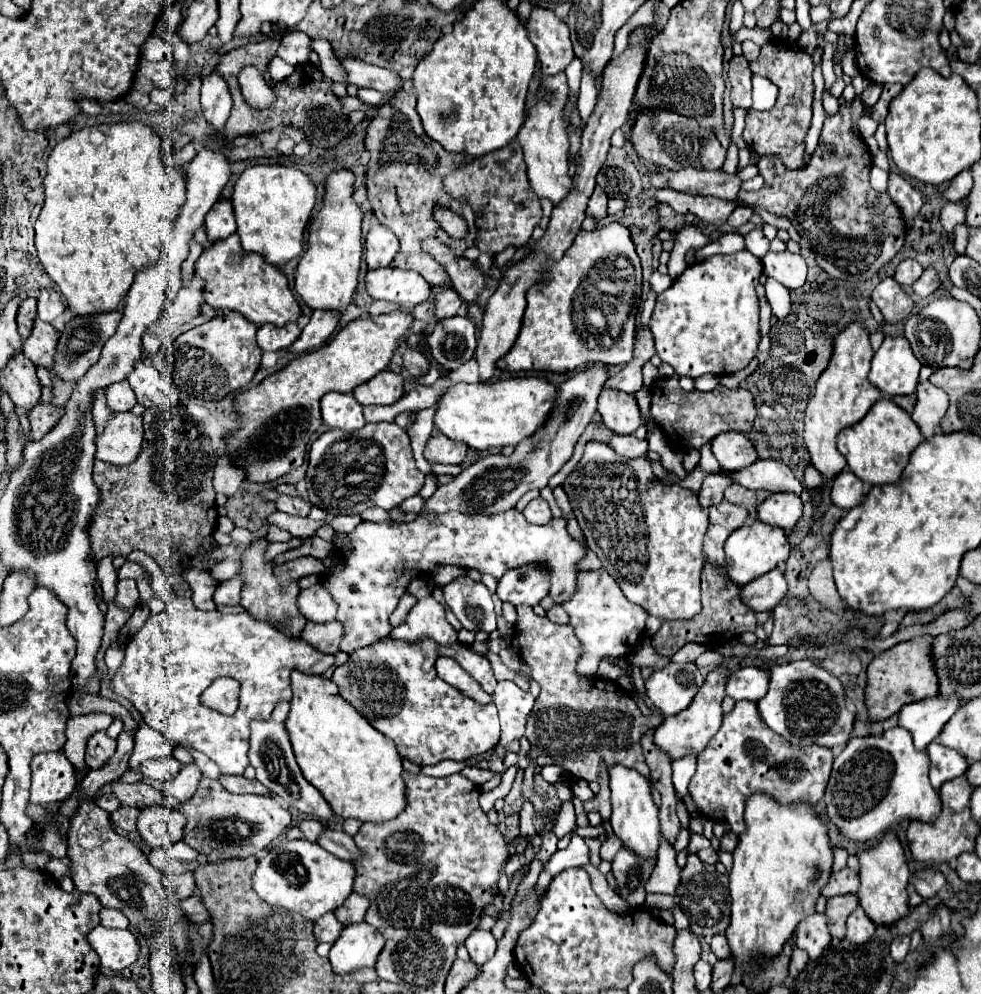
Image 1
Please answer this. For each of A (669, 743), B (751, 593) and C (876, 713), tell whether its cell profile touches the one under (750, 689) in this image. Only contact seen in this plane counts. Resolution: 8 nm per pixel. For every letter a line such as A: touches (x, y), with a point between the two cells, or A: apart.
A: touches (725, 683)
B: apart
C: apart

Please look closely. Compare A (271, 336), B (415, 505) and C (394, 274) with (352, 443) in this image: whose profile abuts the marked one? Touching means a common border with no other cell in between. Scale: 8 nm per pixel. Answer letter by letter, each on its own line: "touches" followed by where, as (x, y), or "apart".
A: apart
B: touches (407, 498)
C: apart

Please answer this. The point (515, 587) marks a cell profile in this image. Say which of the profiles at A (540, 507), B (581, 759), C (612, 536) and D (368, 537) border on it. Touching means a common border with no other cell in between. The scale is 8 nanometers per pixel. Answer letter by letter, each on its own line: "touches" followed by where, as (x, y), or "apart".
A: apart
B: touches (525, 604)
C: apart
D: touches (531, 565)

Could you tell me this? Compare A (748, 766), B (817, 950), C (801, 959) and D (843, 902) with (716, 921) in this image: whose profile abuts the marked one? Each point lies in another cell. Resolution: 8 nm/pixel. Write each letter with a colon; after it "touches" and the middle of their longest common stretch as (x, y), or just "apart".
A: apart
B: apart
C: apart
D: apart

